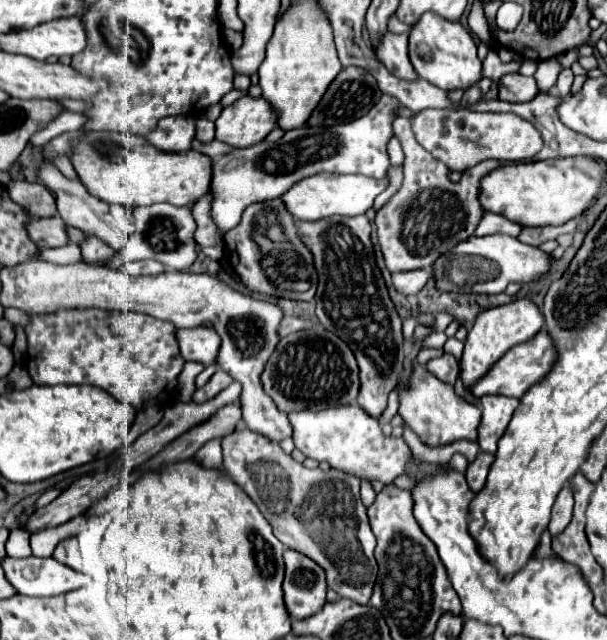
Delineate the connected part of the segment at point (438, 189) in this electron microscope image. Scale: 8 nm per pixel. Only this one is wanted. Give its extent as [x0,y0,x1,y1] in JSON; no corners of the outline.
[375,117,501,273]

